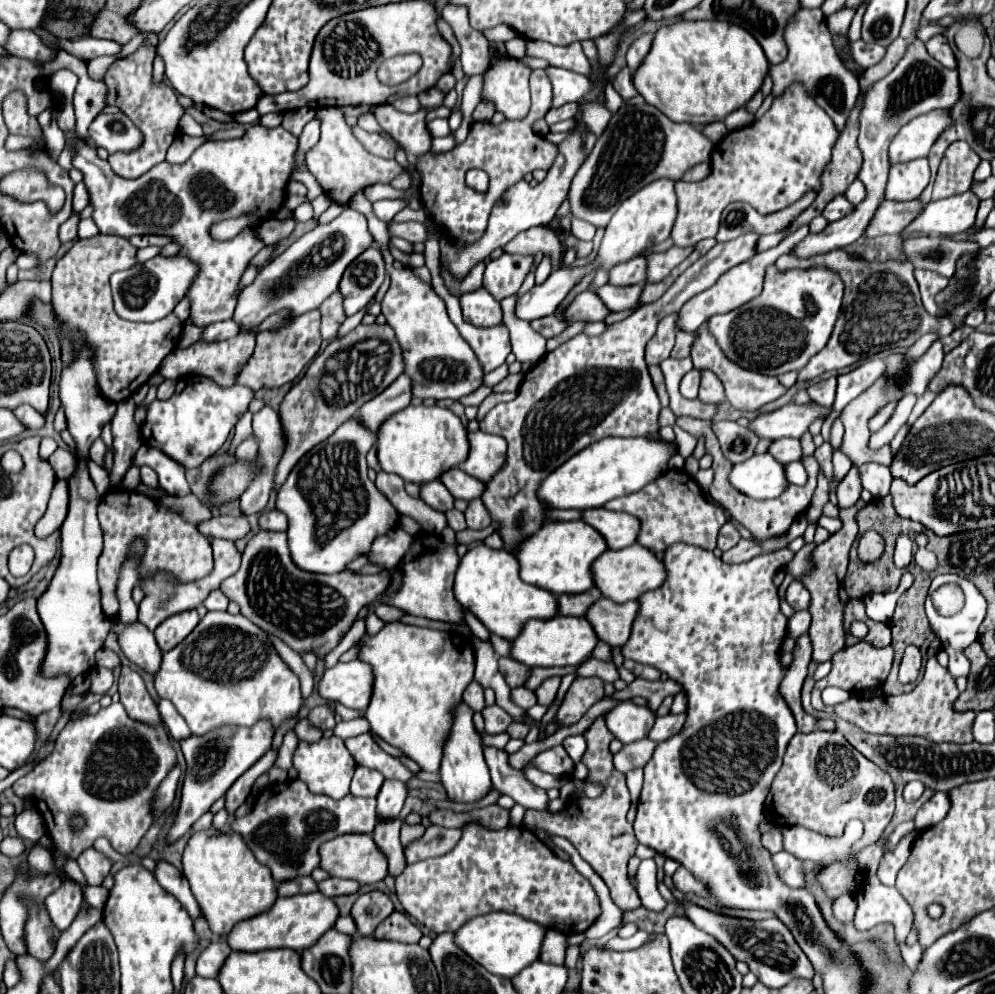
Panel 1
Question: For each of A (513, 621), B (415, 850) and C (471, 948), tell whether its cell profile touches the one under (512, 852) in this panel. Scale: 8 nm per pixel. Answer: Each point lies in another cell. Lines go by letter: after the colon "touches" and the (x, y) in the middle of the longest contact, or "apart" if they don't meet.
A: apart
B: touches (439, 855)
C: touches (503, 911)

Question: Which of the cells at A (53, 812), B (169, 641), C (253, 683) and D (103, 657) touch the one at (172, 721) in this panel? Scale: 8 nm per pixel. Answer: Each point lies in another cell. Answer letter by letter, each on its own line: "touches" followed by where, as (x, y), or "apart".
A: touches (166, 730)
B: apart
C: touches (179, 713)
D: apart

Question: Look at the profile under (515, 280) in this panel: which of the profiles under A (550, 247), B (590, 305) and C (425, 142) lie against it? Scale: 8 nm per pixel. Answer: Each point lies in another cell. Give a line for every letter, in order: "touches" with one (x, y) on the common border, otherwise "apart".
A: touches (518, 254)
B: apart
C: apart

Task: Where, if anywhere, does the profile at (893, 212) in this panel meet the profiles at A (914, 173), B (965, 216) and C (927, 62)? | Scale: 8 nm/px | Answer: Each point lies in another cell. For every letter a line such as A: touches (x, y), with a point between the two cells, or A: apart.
A: touches (900, 201)
B: touches (914, 219)
C: touches (874, 217)

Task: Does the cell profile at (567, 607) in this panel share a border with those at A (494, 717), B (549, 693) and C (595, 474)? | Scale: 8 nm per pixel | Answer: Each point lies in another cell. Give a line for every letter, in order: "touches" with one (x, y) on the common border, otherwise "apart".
A: apart
B: apart
C: apart

